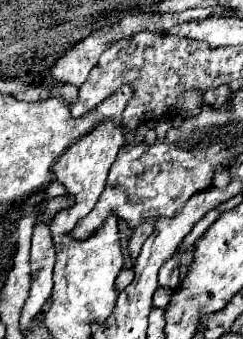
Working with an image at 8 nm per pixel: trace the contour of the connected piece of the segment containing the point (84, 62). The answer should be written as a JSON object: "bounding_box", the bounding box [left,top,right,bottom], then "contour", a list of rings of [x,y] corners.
{"bounding_box":[51,32,97,88],"contour":[[[93,32],[85,40],[79,40],[75,48],[71,48],[65,56],[55,62],[55,66],[51,68],[53,78],[79,88],[87,80],[91,68],[97,64],[97,58],[97,32]]]}

